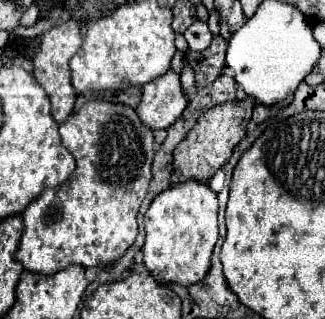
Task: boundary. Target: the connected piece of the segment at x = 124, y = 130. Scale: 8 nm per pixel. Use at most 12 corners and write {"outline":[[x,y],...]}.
{"outline":[[91,100],[59,126],[77,168],[23,212],[17,262],[55,274],[135,242],[153,132]]}

